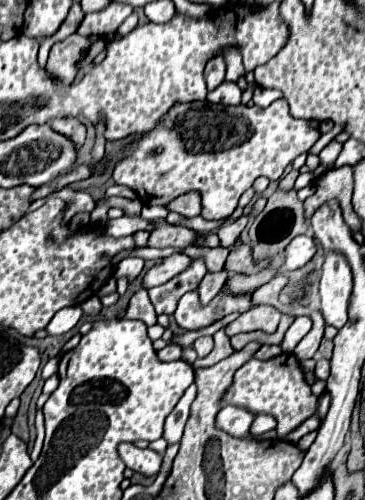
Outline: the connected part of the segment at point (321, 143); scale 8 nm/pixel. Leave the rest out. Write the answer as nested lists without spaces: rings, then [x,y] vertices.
[[[334,126],[328,134],[322,134],[322,136],[320,136],[320,140],[310,148],[310,152],[308,152],[308,154],[318,154],[318,152],[320,152],[320,150],[322,150],[322,148],[324,148],[324,146],[326,146],[326,144],[328,144],[328,142],[338,134],[338,132],[342,132],[342,128]]]

